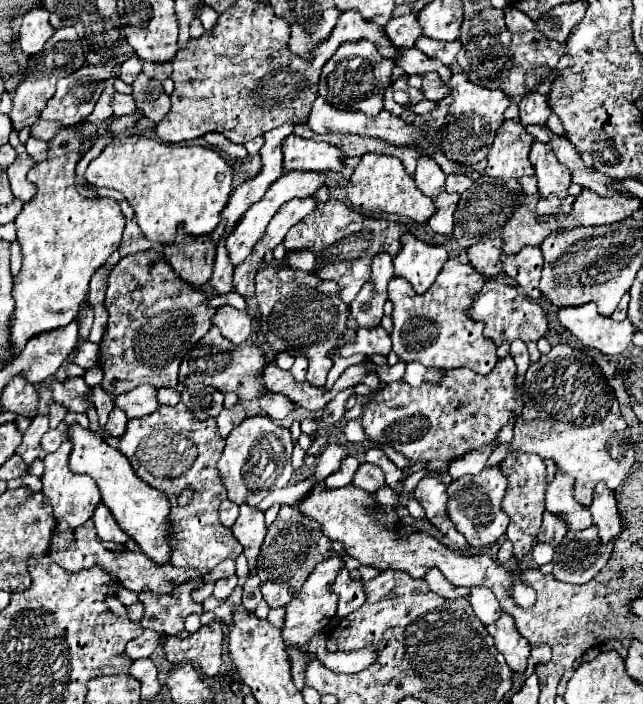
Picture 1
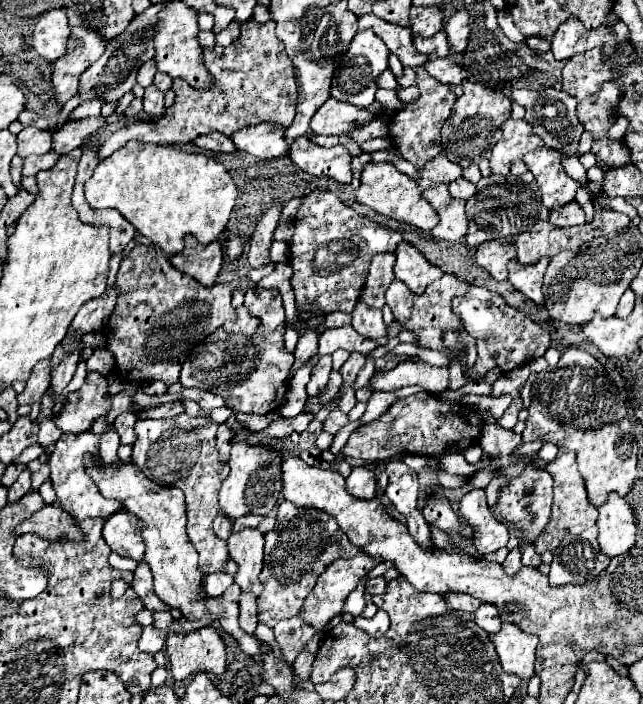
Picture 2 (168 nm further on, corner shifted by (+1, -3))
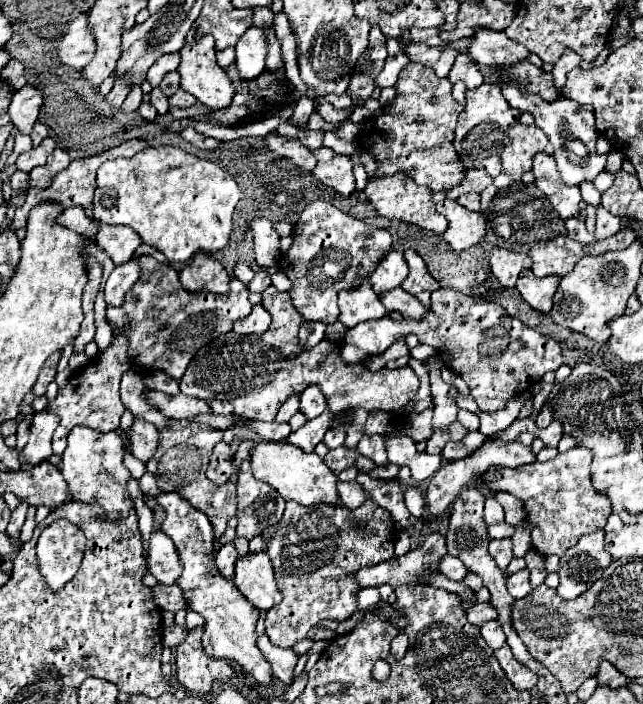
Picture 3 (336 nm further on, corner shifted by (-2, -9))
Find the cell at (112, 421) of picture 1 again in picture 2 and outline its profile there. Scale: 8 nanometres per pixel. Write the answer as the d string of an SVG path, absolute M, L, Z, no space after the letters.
M125 412L119 414L115 420L115 430L121 438L121 444L135 444L137 436L135 436L135 422L137 422L137 414L135 412Z

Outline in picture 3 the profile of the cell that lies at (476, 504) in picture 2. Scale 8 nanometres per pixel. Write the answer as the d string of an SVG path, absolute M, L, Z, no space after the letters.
M510 538L490 540L490 544L488 544L488 552L490 552L490 556L496 560L498 568L504 570L504 568L510 564L512 556L514 556L514 554L512 554L512 540L510 540Z

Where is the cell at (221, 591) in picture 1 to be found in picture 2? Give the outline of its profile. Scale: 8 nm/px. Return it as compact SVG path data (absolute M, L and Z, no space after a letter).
M229 560L221 572L207 574L205 576L205 592L207 592L207 596L221 596L233 584L235 572L237 572L237 566L235 566L233 560Z

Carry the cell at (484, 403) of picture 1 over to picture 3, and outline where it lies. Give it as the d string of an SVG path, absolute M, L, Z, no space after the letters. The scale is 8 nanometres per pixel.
M340 446L336 450L330 450L326 456L324 456L324 462L330 470L334 470L334 474L340 474L342 470L350 468L350 466L356 466L356 460L360 458L362 454L358 452L358 448L346 448L346 446Z

